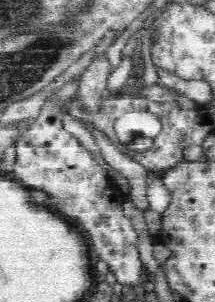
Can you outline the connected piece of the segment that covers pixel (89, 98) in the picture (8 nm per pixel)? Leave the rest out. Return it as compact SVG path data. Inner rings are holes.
M112 31L106 33L93 48L94 59L86 67L84 73L80 75L80 83L78 83L75 99L82 103L82 107L87 114L100 111L100 101L103 99L102 93L106 91L108 77L114 69L108 59L104 58L104 52L118 37Z

